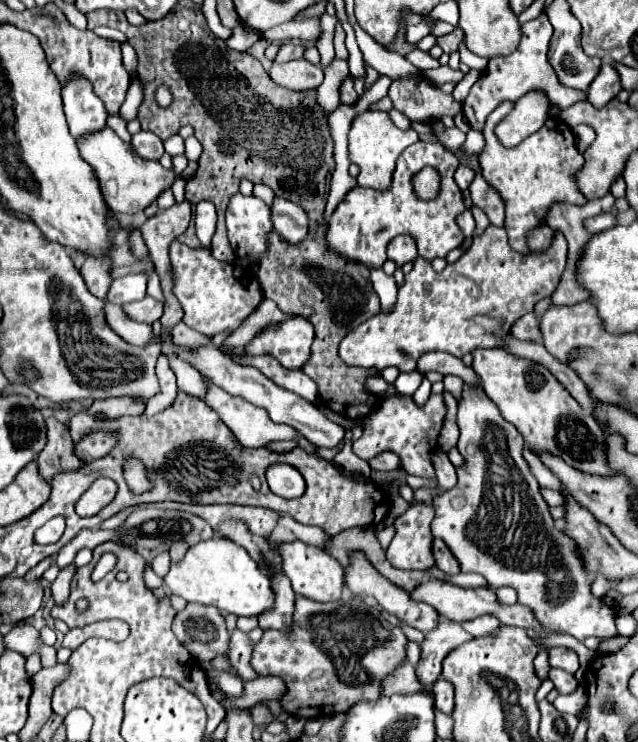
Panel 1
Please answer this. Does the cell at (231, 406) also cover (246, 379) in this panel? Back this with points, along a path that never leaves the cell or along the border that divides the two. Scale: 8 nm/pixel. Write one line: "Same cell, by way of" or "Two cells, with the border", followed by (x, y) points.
Two cells, with the border (206, 380), (209, 380), (213, 385), (220, 387), (233, 397), (241, 397), (241, 399), (257, 407), (262, 407), (275, 423), (291, 426), (299, 433)

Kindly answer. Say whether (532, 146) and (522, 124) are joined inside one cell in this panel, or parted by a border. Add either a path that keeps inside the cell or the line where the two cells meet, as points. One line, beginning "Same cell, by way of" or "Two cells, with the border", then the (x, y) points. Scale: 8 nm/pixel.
Two cells, with the border (515, 103), (513, 111), (494, 130), (499, 143), (503, 147), (516, 147), (527, 137), (541, 129), (550, 116)

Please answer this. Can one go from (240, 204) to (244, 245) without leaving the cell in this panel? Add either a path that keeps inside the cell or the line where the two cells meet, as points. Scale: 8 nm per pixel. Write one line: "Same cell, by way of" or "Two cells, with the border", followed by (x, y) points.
Same cell, by way of (243, 219), (253, 229)

